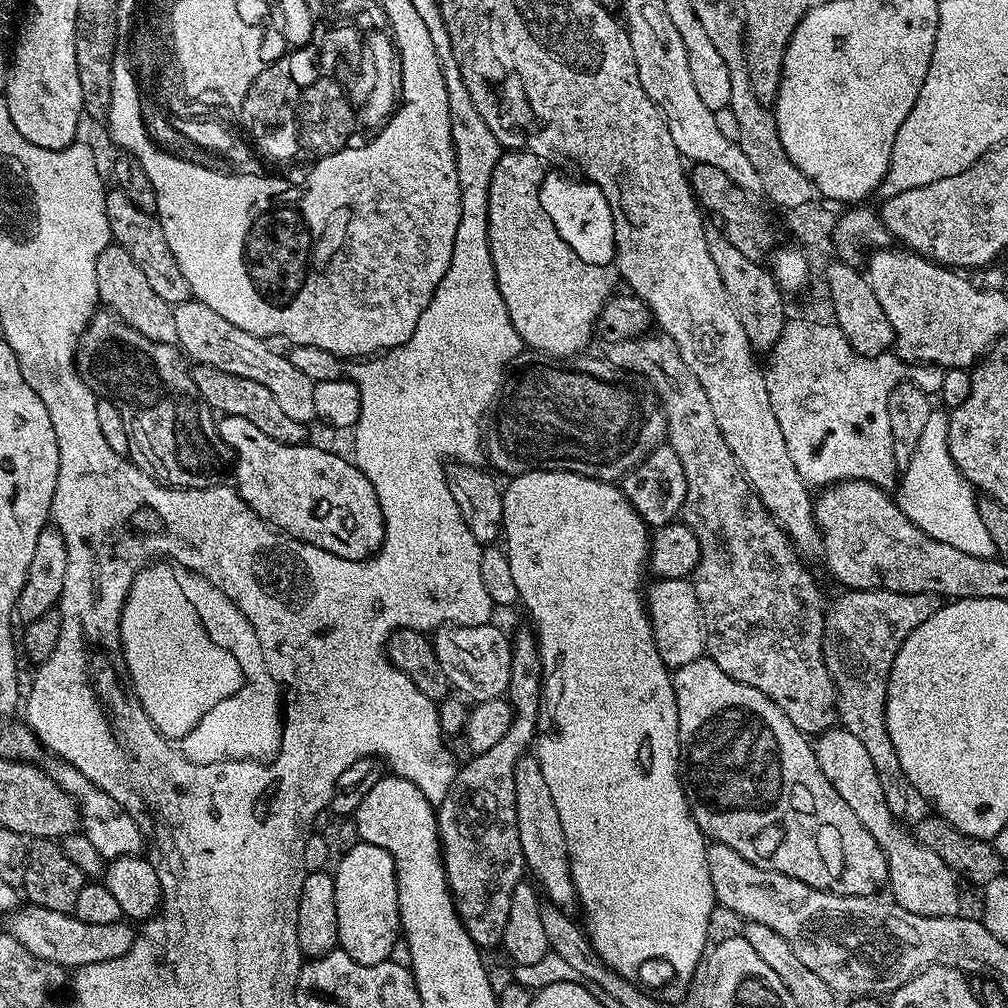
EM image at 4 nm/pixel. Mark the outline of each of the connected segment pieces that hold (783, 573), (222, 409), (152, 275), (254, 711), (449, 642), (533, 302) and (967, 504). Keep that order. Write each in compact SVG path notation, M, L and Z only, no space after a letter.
M645 334L636 337L635 340L623 340L611 345L607 349L608 360L616 368L625 368L628 372L640 371L648 379L649 386L656 391L654 393L655 399L662 405L664 417L668 423L666 442L672 447L674 454L678 454L678 462L682 462L682 470L686 474L686 498L682 509L682 520L683 523L690 526L690 530L694 530L700 547L700 561L696 564L696 569L692 571L690 579L694 590L698 594L698 602L704 619L704 647L707 659L714 661L718 666L722 666L722 670L726 670L726 674L730 674L730 678L734 678L740 684L754 686L754 690L766 694L766 698L770 698L776 703L778 710L782 710L782 714L786 714L786 718L790 718L790 722L794 722L794 726L798 726L800 732L805 734L824 732L833 727L838 720L836 715L836 683L832 680L830 670L824 661L826 600L820 597L820 588L816 585L815 578L808 573L807 566L804 565L807 563L802 559L800 553L796 551L784 529L781 528L780 523L764 509L763 502L756 497L756 491L748 485L748 481L744 479L744 473L736 465L732 452L726 446L726 438L722 438L722 430L718 430L718 422L714 422L714 410L710 410L710 398L706 398L706 390L702 390L702 382L698 382L694 370L690 370L690 366L686 366L686 362L682 362L682 354L678 354L678 346L674 346L674 342L668 336L663 334L652 335Z
M193 363L190 368L194 378L194 386L198 386L198 394L212 408L213 413L220 416L246 418L253 426L258 426L266 438L274 438L274 442L283 444L303 444L309 439L308 428L302 422L294 422L294 418L286 418L282 406L278 406L278 398L262 386L262 382L254 382L254 378L242 378L238 374L226 374L214 366Z
M113 187L106 191L106 218L110 222L113 241L120 244L122 250L126 250L130 258L134 258L134 262L138 262L138 270L142 270L146 282L150 282L150 286L157 292L158 298L162 298L162 302L175 306L193 299L190 282L186 282L186 274L182 274L182 270L178 267L178 262L166 242L166 234L162 230L159 219L153 213L134 206L134 202L130 202L130 198L126 198L126 194L122 194L120 188Z
M230 692L222 694L220 698L228 698L212 708L210 714L218 712L218 720L202 720L196 728L196 746L192 748L190 762L194 764L217 764L220 760L258 760L267 761L279 749L280 736L284 732L282 719L282 704L274 702L236 702L236 696L230 698Z
M489 622L461 628L444 626L431 637L434 654L438 654L442 670L446 670L449 685L455 691L457 688L461 697L472 702L499 700L508 691L512 645L509 637L504 637L494 625Z
M515 150L501 151L498 158L498 166L494 166L494 174L490 178L490 194L488 195L488 241L490 242L490 258L494 262L494 274L498 282L498 290L502 294L502 302L508 301L508 296L512 296L512 304L506 304L506 310L510 314L510 322L514 322L514 330L518 330L521 341L525 345L528 344L532 348L537 348L540 352L545 352L545 357L560 358L556 356L572 356L579 348L584 348L591 342L592 336L594 340L594 329L596 327L596 318L604 308L607 300L611 300L617 291L618 272L612 266L594 266L582 262L582 258L578 258L578 254L574 254L574 250L570 250L570 246L566 242L562 242L562 238L558 234L558 230L554 226L554 222L550 222L550 218L546 214L546 210L542 210L542 202L540 201L540 187L544 181L544 173L546 171L545 161L540 157L530 154L529 152L517 152Z
M934 410L930 414L918 438L918 446L914 454L910 454L910 462L902 469L894 499L902 514L930 538L978 558L996 556L994 541L982 522L982 514L978 514L977 493L958 470L954 458L950 458L947 411Z

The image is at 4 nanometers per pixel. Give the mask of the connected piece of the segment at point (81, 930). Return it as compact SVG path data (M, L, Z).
M35 906L17 907L7 913L2 921L3 931L22 942L30 954L65 970L90 966L94 962L110 962L110 958L122 958L122 954L134 946L137 933L137 929L124 920L101 922L99 926L94 926L91 922L82 922L74 914Z

